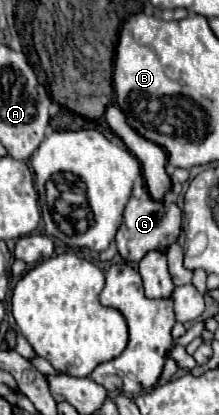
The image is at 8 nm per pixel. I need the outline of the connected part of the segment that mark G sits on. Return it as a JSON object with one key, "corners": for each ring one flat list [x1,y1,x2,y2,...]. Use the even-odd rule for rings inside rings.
{"corners":[[130,198,124,210,124,224,116,234,116,246,120,256,128,264,132,264,132,262,140,262,152,250,166,252,168,246,176,242,176,238,180,236,180,230,182,230,182,210,178,208,178,204,162,202,162,200,154,202,152,198,148,200]]}

